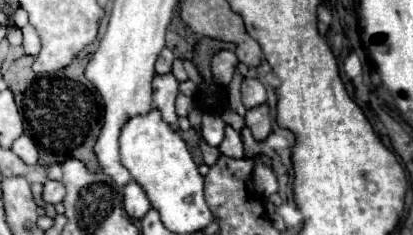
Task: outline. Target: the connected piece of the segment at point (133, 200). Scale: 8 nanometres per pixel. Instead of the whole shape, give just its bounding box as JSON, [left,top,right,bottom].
[123,180,151,218]

